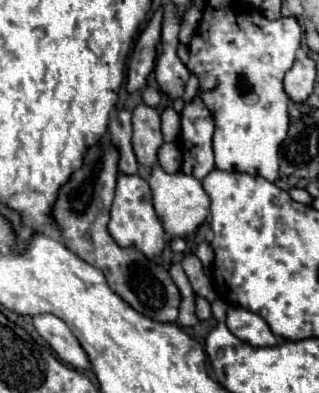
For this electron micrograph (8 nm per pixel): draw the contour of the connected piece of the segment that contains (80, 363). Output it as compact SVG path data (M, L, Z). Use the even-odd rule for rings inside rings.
M41 314L33 318L33 324L37 328L37 332L41 334L41 338L57 352L57 356L61 360L65 360L69 366L77 368L77 370L89 370L91 362L85 354L85 350L81 348L79 340L75 338L75 334L69 330L69 326L53 316L53 314Z

